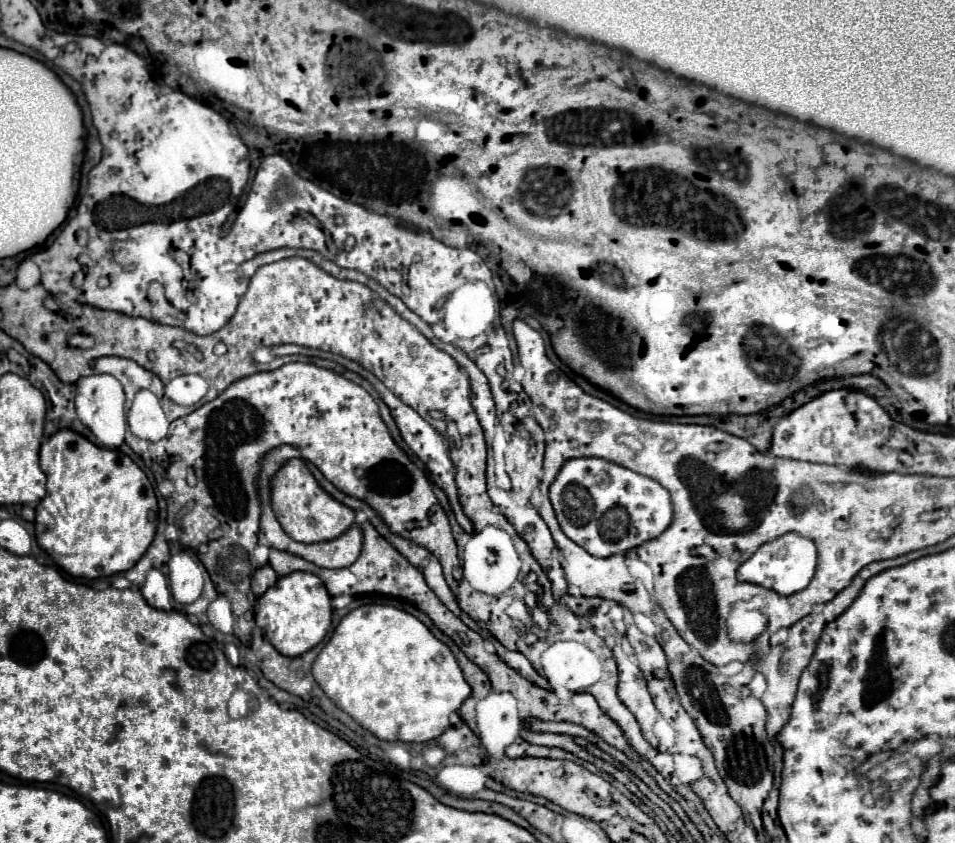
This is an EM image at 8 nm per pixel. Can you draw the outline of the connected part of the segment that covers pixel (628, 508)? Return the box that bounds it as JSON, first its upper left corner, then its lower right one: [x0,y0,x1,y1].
[549,457,673,557]

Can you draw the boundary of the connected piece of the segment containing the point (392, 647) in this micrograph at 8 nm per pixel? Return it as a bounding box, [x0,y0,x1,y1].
[313,605,471,743]

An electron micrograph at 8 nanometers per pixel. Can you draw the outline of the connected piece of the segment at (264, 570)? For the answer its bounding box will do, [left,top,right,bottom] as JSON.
[251,565,277,597]

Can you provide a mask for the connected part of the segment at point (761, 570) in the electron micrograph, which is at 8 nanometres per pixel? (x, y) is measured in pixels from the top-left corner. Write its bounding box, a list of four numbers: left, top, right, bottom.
[737,533,817,595]

